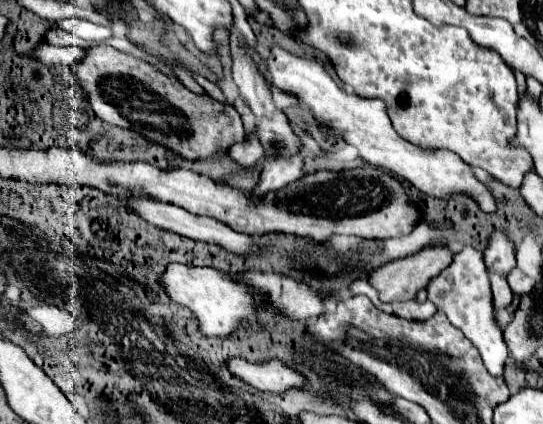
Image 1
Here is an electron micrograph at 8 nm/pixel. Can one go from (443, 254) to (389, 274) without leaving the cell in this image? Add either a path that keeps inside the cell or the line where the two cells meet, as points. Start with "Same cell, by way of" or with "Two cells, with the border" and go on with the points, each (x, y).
Same cell, by way of (415, 262)

